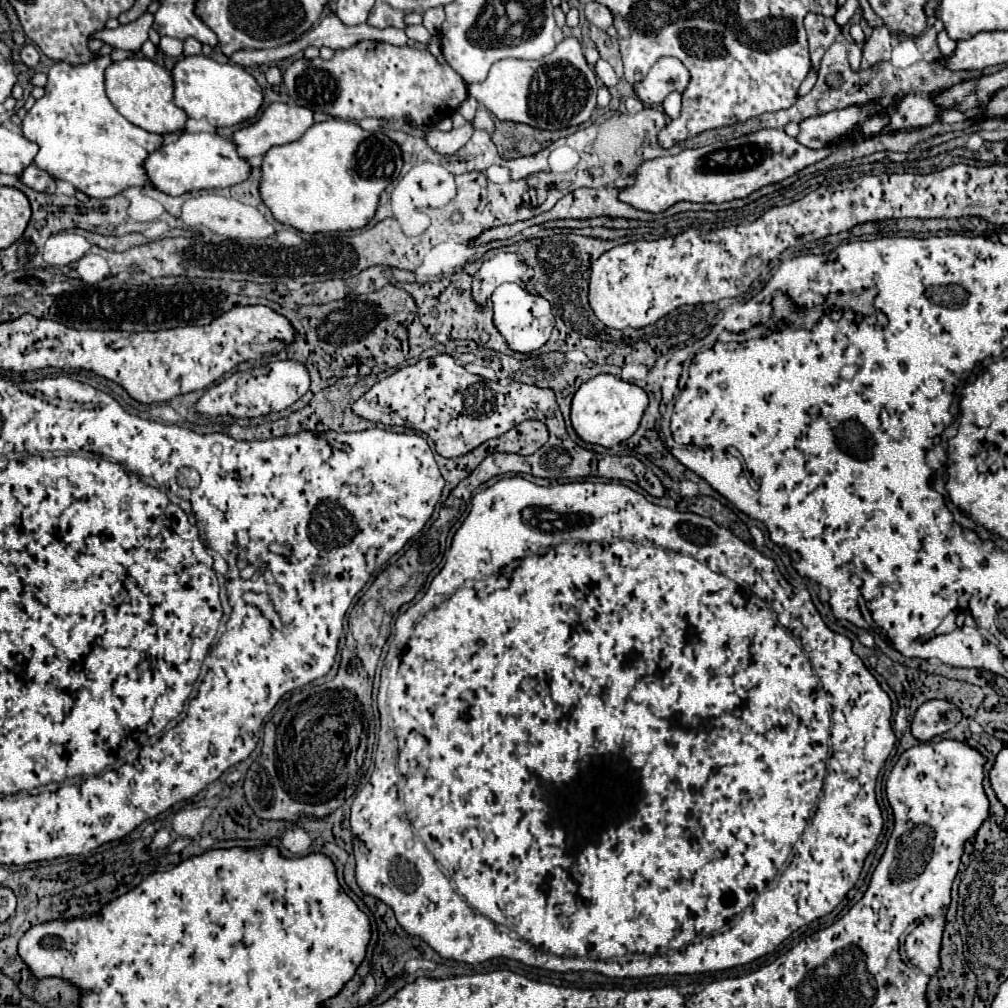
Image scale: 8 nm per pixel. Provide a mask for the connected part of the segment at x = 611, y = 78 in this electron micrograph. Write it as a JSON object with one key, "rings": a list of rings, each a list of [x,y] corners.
{"rings":[[[599,59],[595,64],[594,69],[599,80],[606,87],[616,86],[618,84],[619,79],[613,68],[607,61]]]}

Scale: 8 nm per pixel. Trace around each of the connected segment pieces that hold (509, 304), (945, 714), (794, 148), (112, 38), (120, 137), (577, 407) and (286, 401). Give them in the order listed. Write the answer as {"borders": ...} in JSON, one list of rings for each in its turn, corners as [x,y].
{"borders":[[[[502,283],[492,293],[492,303],[494,303],[494,325],[498,327],[498,331],[502,333],[502,337],[506,339],[506,343],[512,351],[530,353],[534,349],[540,349],[548,341],[548,337],[554,329],[554,315],[550,311],[550,303],[546,303],[546,299],[524,291],[516,283]]],[[[932,699],[918,707],[912,719],[912,735],[918,741],[930,741],[950,731],[954,725],[960,723],[960,719],[962,719],[962,713],[954,703],[944,699]]],[[[854,125],[850,133],[834,137],[822,149],[810,149],[800,145],[794,137],[788,137],[784,129],[762,129],[738,139],[730,139],[730,143],[712,143],[698,149],[684,149],[674,157],[646,161],[634,173],[634,185],[620,191],[620,199],[624,203],[630,203],[632,207],[652,213],[666,211],[678,201],[724,203],[732,199],[742,199],[758,191],[760,187],[778,183],[812,163],[826,159],[834,151],[862,137],[864,133],[858,125]]],[[[144,13],[134,23],[118,25],[116,29],[100,29],[92,33],[88,39],[100,39],[102,43],[108,43],[112,47],[138,53],[142,43],[148,39],[148,29],[152,27],[152,23],[154,23],[154,15]]],[[[102,55],[98,59],[92,59],[84,65],[70,65],[64,61],[54,63],[54,67],[48,73],[46,83],[46,95],[38,99],[32,109],[26,113],[26,117],[20,123],[22,135],[28,141],[34,141],[38,145],[38,153],[34,157],[34,165],[54,179],[62,179],[72,183],[78,191],[86,193],[88,197],[112,197],[122,193],[128,187],[144,185],[148,183],[146,171],[142,169],[142,161],[146,155],[156,151],[162,145],[162,137],[156,133],[148,133],[136,125],[132,125],[128,119],[124,119],[110,99],[104,93],[104,69],[112,63],[110,55]]],[[[598,375],[582,383],[576,391],[572,401],[572,425],[578,437],[582,437],[586,443],[614,447],[616,443],[622,443],[636,433],[646,407],[648,395],[644,389],[634,383],[616,379],[614,375]]],[[[274,361],[244,373],[234,373],[218,385],[206,389],[206,393],[194,405],[194,411],[202,417],[230,415],[236,419],[260,417],[276,411],[284,411],[294,401],[298,401],[310,387],[310,375],[302,363],[296,361]]]]}

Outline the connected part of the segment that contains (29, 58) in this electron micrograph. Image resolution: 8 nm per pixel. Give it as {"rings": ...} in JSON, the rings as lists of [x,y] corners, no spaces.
{"rings":[[[24,45],[22,49],[20,49],[20,59],[22,59],[22,63],[26,65],[26,67],[36,67],[38,65],[38,51],[36,51],[36,47],[34,45]]]}

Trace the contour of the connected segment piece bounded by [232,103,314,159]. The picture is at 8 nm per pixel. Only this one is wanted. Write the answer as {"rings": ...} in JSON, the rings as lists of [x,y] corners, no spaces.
{"rings":[[[270,103],[254,123],[234,131],[232,141],[236,145],[238,155],[246,159],[246,157],[264,155],[274,145],[286,145],[286,143],[292,143],[294,139],[300,139],[304,135],[304,131],[312,125],[314,125],[314,119],[312,119],[312,111],[308,107],[298,107],[298,105],[290,107],[286,103]]]}

